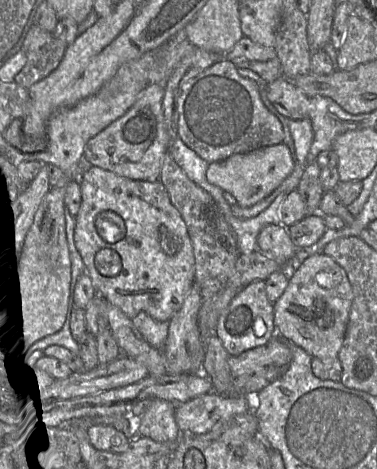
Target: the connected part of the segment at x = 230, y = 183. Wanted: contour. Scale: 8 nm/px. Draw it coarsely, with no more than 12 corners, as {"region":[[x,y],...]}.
{"region":[[285,144],[208,164],[207,181],[250,208],[293,171]]}

